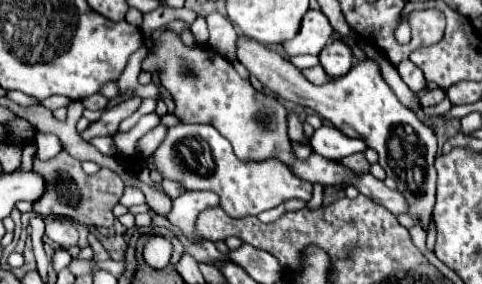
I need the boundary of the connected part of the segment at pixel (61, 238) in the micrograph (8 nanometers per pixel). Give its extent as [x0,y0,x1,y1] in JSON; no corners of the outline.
[46,220,78,250]

